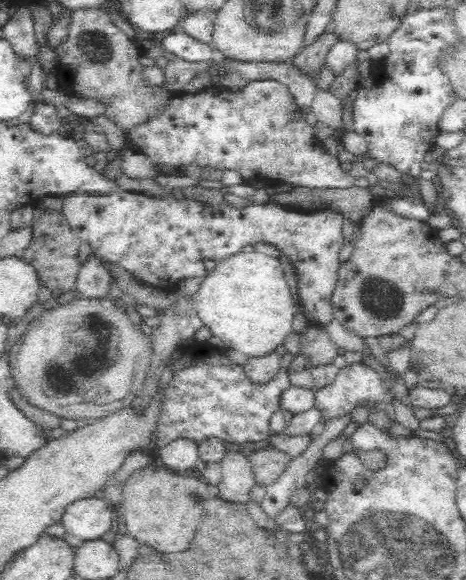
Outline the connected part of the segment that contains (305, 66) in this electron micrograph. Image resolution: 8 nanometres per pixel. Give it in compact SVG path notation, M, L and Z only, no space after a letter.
M331 28L326 30L324 34L320 34L315 44L306 46L302 52L295 55L291 59L291 64L295 65L302 72L319 78L320 69L326 64L328 52L337 44L339 36L334 33Z

